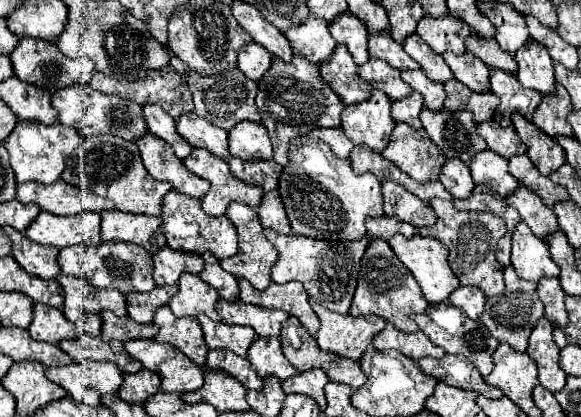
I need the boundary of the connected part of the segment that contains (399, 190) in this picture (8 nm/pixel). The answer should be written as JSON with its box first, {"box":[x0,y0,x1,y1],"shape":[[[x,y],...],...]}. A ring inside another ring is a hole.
{"box":[383,180,437,228],"shape":[[[393,180],[383,182],[383,210],[387,216],[393,216],[401,222],[409,222],[415,228],[433,226],[437,218],[429,202],[419,200]]]}

